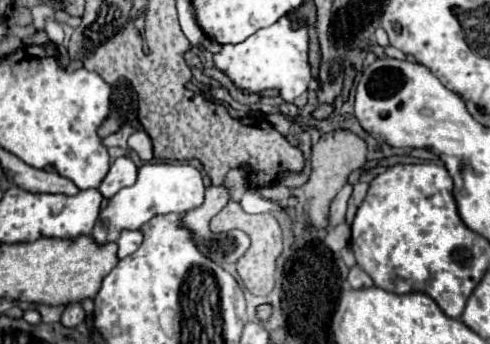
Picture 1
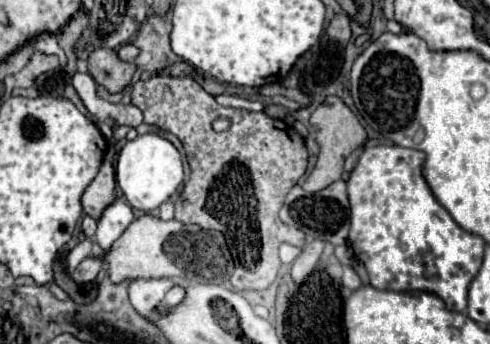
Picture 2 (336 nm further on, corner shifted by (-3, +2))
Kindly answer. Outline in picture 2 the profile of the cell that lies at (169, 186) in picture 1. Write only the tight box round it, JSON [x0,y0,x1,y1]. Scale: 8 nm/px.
[115,133,185,213]

